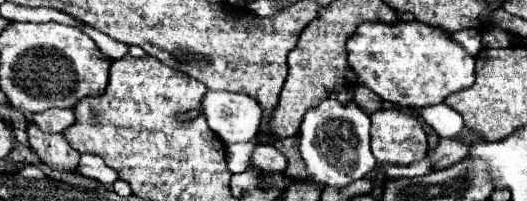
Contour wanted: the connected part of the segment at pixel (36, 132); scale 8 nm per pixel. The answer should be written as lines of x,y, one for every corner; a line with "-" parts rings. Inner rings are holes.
33,122
27,126
27,134
29,144
41,162
57,170
69,170
69,172
77,170
79,152
69,146
63,134
47,134

